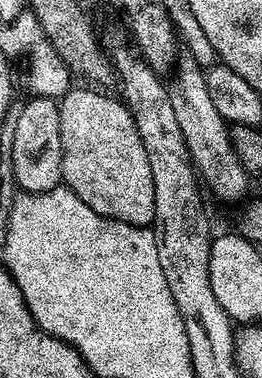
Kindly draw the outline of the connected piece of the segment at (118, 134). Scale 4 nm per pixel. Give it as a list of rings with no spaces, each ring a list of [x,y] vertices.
[[[72,87],[59,101],[61,115],[61,151],[63,152],[62,184],[79,196],[81,203],[89,203],[97,215],[105,215],[114,221],[130,225],[150,226],[155,219],[153,199],[153,171],[149,171],[149,155],[145,155],[145,143],[137,135],[133,115],[118,96],[106,97],[106,92],[95,87]]]

